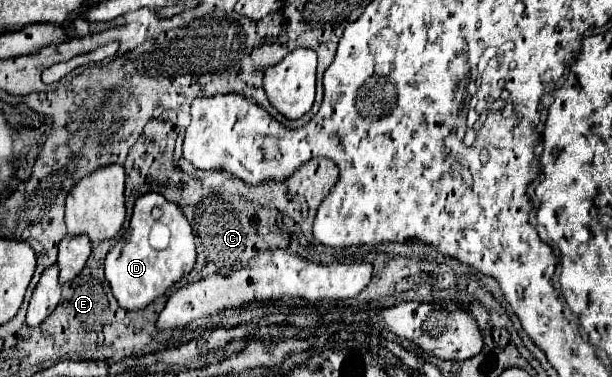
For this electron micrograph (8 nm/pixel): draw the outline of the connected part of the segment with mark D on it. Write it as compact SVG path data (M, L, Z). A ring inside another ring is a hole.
M145 193L135 203L127 235L105 257L105 277L117 303L125 311L141 311L149 303L161 299L177 281L191 273L195 255L195 235L181 209L159 193ZM157 221L167 225L171 231L169 247L163 251L157 251L149 245L149 231Z

